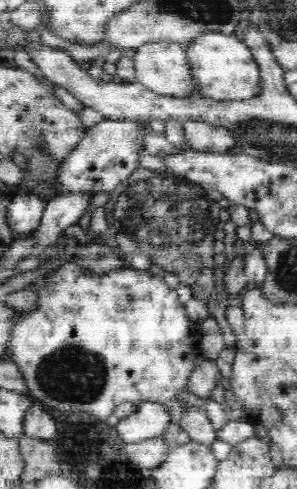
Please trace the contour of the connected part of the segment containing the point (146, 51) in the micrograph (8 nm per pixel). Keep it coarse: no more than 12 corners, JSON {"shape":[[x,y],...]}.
{"shape":[[182,44],[139,46],[136,81],[158,94],[196,96]]}

